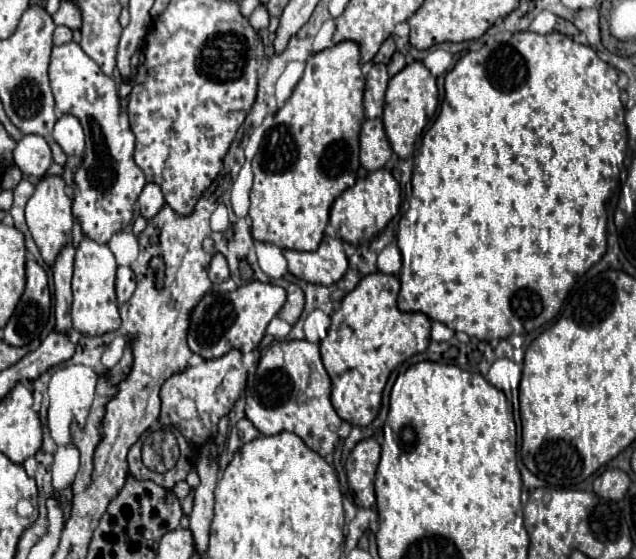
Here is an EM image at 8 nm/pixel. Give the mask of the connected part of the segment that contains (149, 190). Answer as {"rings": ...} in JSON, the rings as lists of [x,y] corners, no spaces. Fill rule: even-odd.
{"rings":[[[147,183],[139,195],[139,209],[141,209],[141,215],[145,219],[151,219],[153,215],[159,213],[159,209],[165,205],[165,199],[163,199],[163,193],[161,193],[161,187],[157,183]]]}

